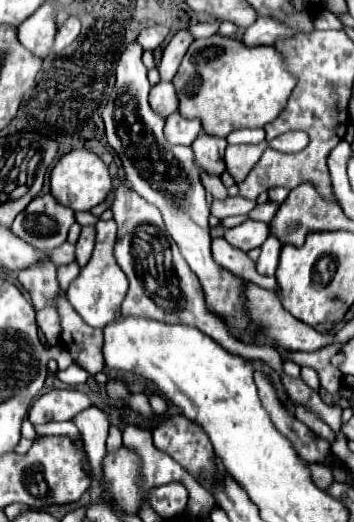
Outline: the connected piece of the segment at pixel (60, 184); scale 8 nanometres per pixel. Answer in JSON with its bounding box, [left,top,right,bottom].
[50,149,112,211]

